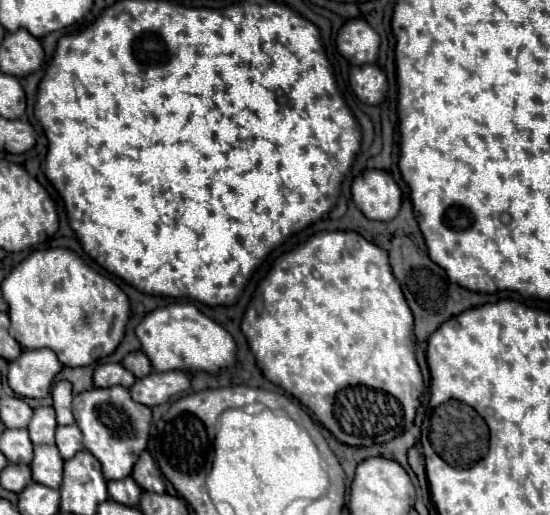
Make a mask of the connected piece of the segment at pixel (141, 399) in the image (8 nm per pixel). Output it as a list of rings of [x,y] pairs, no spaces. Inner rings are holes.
[[[151,371],[151,375],[137,379],[129,391],[133,401],[153,407],[169,401],[173,395],[185,391],[187,387],[189,387],[187,371],[165,371],[165,373]]]

